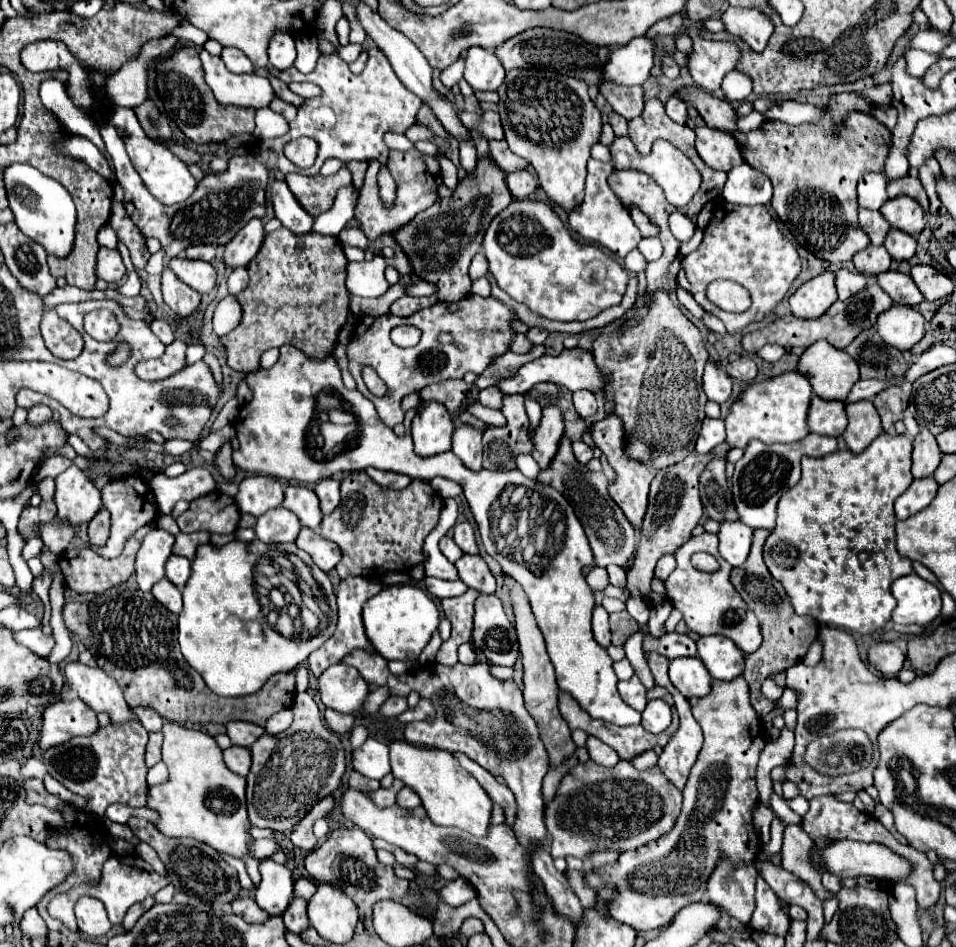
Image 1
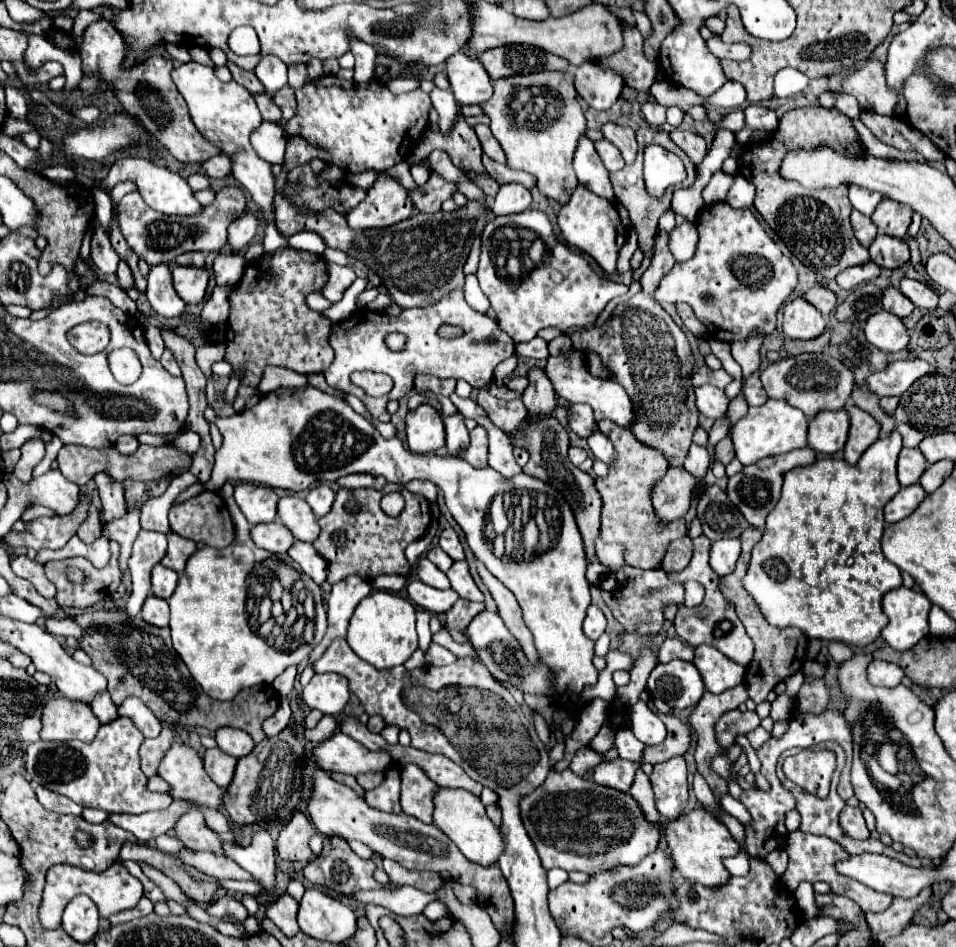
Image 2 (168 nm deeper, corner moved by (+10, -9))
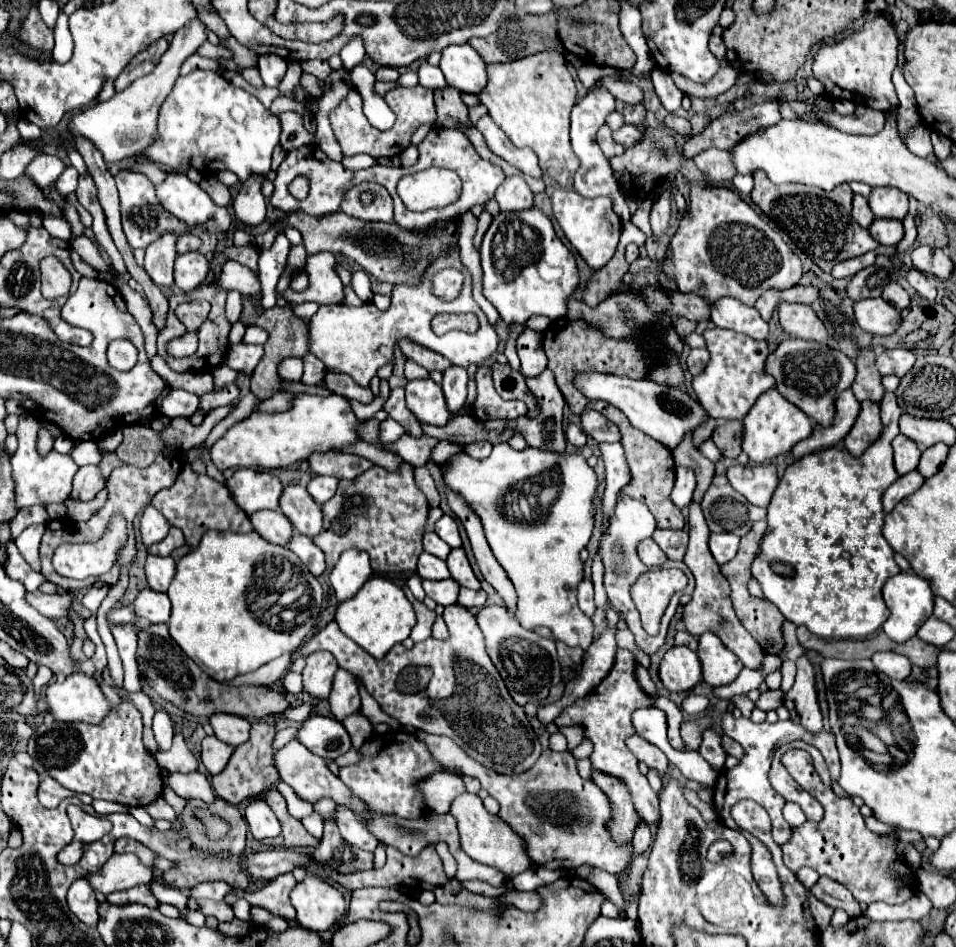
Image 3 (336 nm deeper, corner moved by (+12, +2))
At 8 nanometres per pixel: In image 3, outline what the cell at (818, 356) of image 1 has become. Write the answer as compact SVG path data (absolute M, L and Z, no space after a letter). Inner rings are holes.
M803 339L781 341L779 347L767 357L765 371L775 377L775 389L783 397L787 397L793 405L805 411L809 419L821 423L823 427L831 425L833 421L835 399L839 397L839 393L849 389L855 381L855 365L847 355L827 345Z

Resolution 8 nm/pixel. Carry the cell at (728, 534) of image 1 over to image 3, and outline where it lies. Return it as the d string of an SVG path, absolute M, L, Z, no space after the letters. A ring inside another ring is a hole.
M711 533L709 537L709 549L715 557L715 561L719 565L731 561L735 555L737 555L737 549L739 549L739 537L731 535L731 533Z

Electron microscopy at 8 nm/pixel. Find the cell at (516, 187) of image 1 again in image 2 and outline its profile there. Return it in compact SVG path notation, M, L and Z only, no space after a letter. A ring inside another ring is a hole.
M501 184L495 200L491 202L491 212L501 214L519 214L531 204L531 192L521 184Z

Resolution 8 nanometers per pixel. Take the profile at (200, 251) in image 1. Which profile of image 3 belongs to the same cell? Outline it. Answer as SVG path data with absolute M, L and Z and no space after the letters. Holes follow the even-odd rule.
M185 233L177 237L177 253L189 253L189 251L197 251L201 247L201 239L195 233Z

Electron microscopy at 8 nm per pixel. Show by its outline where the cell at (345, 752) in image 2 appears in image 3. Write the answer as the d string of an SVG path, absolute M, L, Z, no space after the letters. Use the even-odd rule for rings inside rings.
M309 717L299 727L297 737L311 753L321 755L323 759L337 759L339 755L351 749L351 737L345 731L343 723L333 717Z

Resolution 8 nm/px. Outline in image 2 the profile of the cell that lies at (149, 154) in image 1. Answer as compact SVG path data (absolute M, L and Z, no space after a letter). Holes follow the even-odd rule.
M121 158L113 164L107 180L97 181L95 188L100 190L111 190L117 182L123 182L123 180L131 180L137 184L137 190L139 194L143 196L145 204L151 206L153 210L161 212L161 214L167 214L167 216L197 216L201 214L203 206L195 200L193 196L193 190L189 188L187 180L181 178L177 172L165 168L165 166L159 166L151 160L143 160L143 158Z

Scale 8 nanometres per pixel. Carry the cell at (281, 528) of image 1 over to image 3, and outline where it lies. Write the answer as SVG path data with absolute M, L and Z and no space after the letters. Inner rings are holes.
M257 511L255 515L249 515L249 519L253 529L269 543L285 547L293 535L293 527L281 511Z

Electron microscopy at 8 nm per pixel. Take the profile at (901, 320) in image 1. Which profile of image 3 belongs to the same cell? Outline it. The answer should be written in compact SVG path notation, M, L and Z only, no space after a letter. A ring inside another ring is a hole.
M863 299L855 303L855 319L871 335L891 335L899 329L901 313L883 299Z

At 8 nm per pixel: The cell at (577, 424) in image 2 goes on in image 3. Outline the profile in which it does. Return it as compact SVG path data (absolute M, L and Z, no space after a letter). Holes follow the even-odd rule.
M583 409L581 413L581 429L591 435L597 443L603 443L603 441L619 441L621 435L619 435L619 429L617 425L613 425L607 417L603 417L599 411L595 409Z

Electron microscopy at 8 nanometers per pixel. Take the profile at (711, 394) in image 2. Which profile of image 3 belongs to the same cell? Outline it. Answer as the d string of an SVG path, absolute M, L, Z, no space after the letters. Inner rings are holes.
M711 327L703 333L711 361L705 371L693 377L693 389L699 403L713 419L743 419L757 397L773 387L775 379L765 373L765 359L769 355L765 341L755 341L743 333Z

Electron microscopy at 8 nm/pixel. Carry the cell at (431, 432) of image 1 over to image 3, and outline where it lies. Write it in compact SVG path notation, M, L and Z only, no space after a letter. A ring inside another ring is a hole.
M419 379L409 381L405 387L405 401L407 409L415 415L419 423L425 425L447 425L449 411L443 399L441 385L437 385L433 379Z

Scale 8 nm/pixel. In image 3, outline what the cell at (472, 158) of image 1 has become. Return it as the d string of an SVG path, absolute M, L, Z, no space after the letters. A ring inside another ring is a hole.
M423 61L421 67L419 67L419 83L423 87L431 87L433 91L435 89L443 89L447 85L445 83L445 77L443 77L443 71L439 67L429 65L427 61Z

